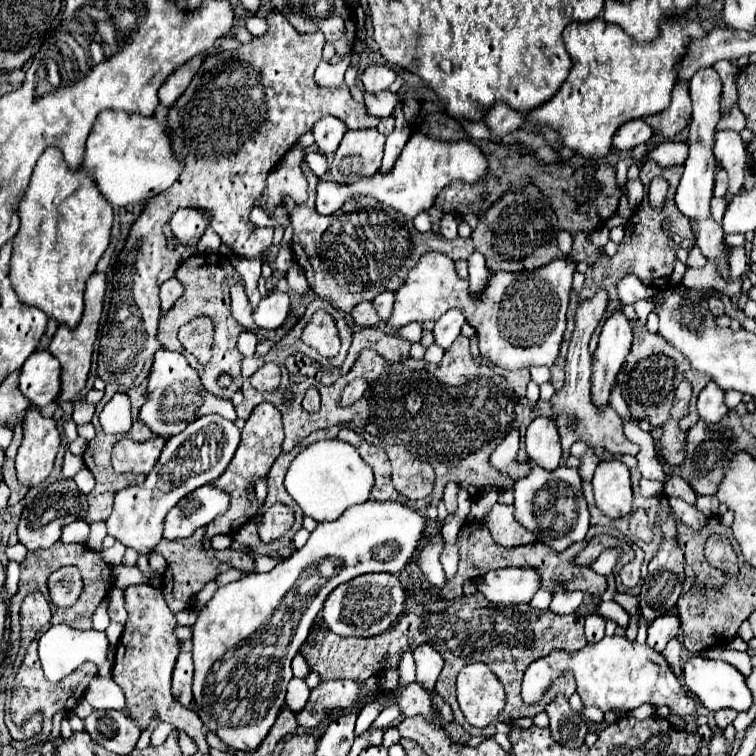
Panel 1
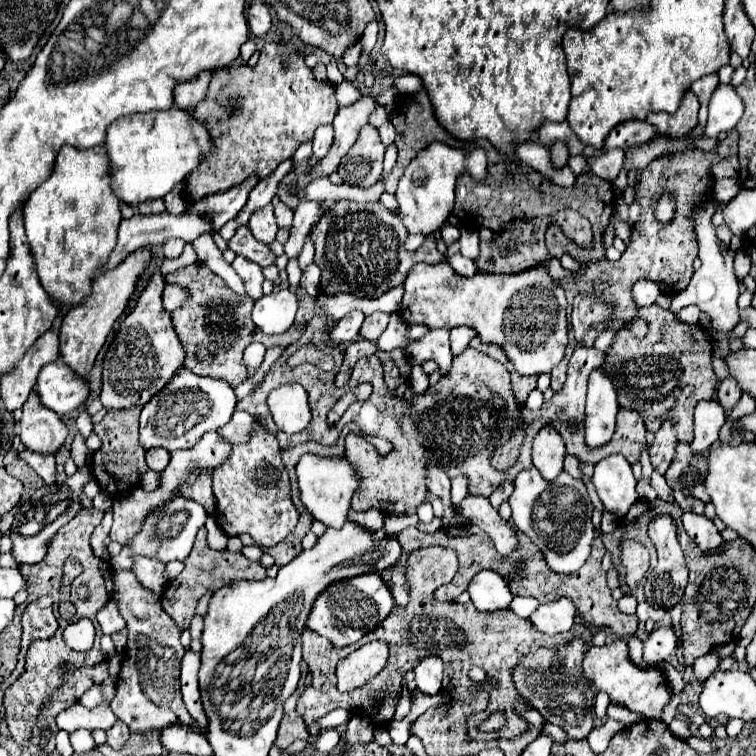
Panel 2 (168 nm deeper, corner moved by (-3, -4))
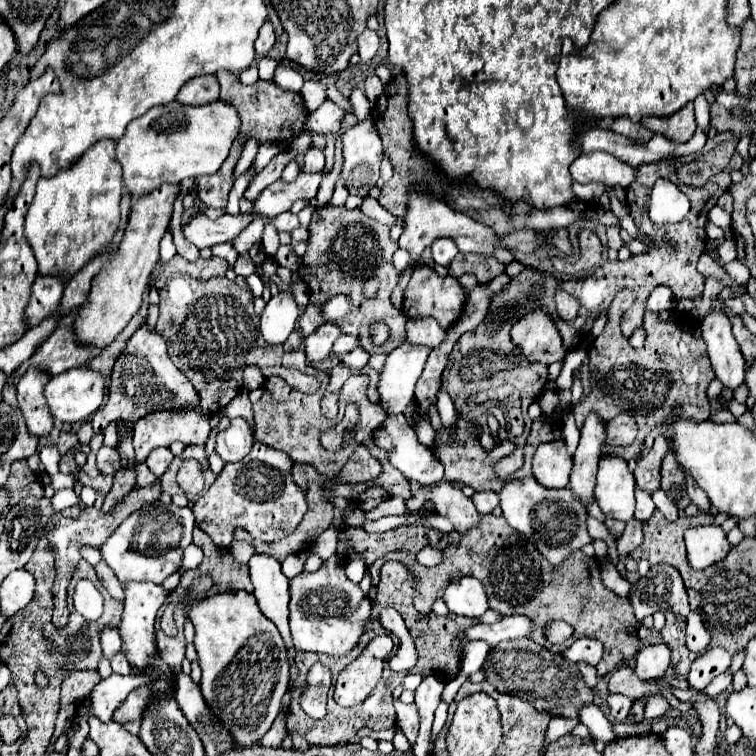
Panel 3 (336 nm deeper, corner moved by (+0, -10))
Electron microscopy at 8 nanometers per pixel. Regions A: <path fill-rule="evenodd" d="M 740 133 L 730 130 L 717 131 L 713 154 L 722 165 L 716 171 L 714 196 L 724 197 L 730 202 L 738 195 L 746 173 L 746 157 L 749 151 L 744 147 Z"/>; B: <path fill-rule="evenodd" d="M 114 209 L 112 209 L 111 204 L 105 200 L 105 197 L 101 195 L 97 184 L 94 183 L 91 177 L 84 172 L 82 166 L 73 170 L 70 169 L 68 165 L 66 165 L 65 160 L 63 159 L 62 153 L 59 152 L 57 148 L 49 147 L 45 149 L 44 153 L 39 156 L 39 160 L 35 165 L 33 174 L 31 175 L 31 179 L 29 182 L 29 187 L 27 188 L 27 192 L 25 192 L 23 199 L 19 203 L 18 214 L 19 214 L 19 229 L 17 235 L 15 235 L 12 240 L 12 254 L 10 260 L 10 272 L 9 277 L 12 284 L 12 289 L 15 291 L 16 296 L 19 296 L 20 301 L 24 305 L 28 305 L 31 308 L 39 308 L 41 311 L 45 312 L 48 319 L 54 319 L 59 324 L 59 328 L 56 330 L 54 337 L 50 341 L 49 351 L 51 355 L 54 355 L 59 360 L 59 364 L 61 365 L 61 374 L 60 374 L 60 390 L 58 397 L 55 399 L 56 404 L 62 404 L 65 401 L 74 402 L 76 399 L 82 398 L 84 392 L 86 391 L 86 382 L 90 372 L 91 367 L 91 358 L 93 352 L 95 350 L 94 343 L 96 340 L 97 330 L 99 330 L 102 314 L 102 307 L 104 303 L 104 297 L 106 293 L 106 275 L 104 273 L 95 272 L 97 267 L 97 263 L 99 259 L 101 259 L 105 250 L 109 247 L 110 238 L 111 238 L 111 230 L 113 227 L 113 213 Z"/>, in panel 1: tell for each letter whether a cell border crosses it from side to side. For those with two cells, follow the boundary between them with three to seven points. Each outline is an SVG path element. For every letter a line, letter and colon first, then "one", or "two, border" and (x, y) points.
A: two, border (721, 168), (726, 171), (728, 176), (728, 187), (724, 196)
B: two, border (94, 271), (85, 284), (83, 312), (79, 323), (73, 328), (59, 324)

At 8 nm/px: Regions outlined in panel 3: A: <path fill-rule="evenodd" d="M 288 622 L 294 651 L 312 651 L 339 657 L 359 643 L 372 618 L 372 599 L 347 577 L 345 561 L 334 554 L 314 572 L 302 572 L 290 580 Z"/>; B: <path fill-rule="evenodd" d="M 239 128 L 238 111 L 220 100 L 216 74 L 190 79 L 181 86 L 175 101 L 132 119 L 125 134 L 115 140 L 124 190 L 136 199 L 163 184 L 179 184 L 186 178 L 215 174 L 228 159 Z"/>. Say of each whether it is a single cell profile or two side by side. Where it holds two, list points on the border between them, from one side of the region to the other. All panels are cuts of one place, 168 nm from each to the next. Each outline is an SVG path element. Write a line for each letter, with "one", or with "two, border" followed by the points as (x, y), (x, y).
A: one
B: two, border (176, 100), (182, 104), (193, 106), (219, 100)

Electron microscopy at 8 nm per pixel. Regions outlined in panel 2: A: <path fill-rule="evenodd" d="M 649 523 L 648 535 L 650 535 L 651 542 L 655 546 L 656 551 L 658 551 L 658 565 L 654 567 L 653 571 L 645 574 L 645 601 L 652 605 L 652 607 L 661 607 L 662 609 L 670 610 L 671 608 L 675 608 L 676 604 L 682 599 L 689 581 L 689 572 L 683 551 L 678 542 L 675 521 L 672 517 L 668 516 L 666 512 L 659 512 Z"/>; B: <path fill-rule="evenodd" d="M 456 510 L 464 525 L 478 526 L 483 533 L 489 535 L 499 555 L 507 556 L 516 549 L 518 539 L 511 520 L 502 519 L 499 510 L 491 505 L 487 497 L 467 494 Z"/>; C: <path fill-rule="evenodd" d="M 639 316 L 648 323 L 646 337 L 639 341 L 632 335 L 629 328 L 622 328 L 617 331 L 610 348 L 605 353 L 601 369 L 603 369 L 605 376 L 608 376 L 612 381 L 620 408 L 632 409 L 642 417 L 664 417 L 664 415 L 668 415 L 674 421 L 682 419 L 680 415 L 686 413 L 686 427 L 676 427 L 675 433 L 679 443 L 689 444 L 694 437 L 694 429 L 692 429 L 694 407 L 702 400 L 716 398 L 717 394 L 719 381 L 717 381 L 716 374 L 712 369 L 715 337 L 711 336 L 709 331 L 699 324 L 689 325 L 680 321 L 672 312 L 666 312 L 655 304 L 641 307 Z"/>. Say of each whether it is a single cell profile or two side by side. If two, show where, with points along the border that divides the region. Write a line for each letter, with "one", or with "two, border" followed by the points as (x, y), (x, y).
A: one
B: one
C: one

